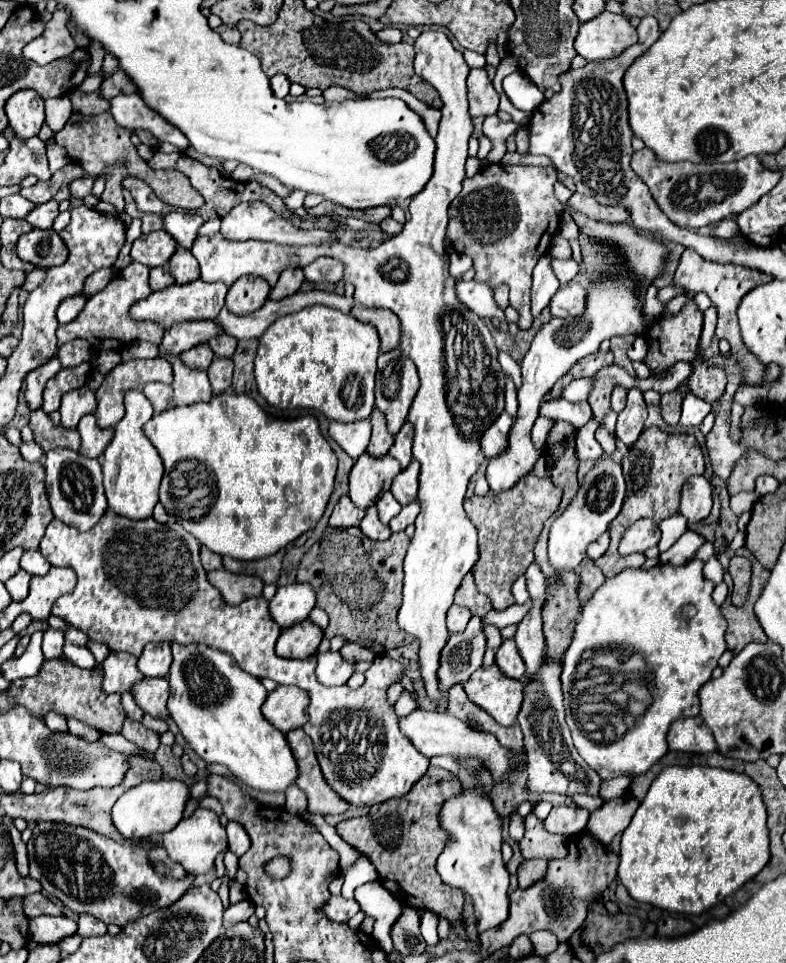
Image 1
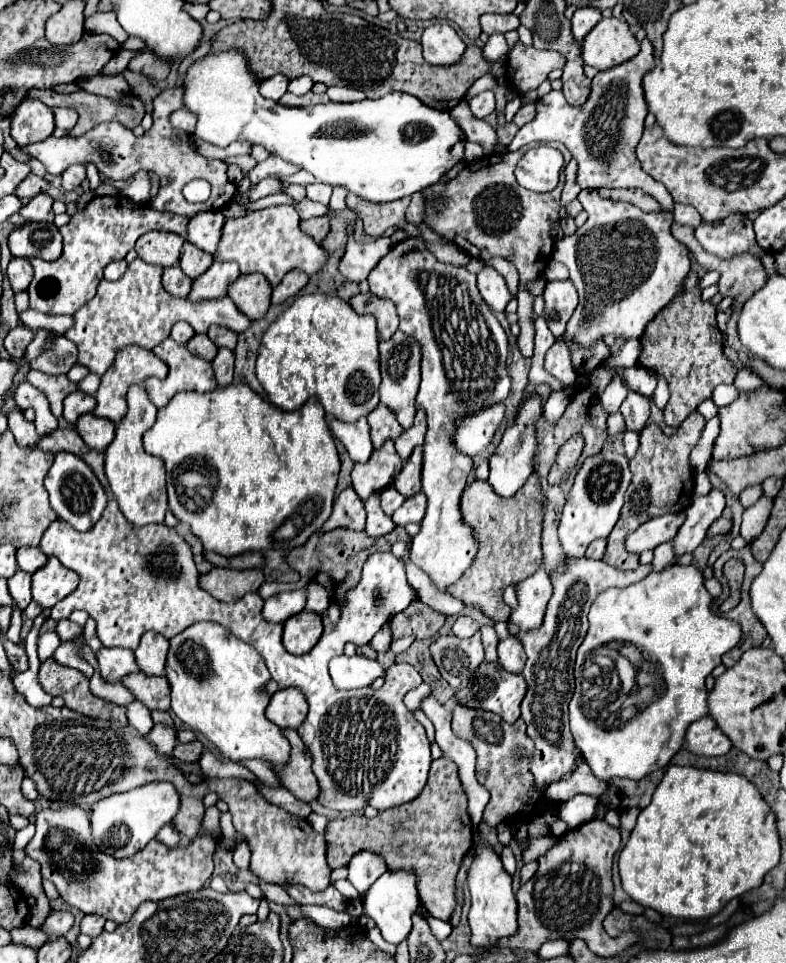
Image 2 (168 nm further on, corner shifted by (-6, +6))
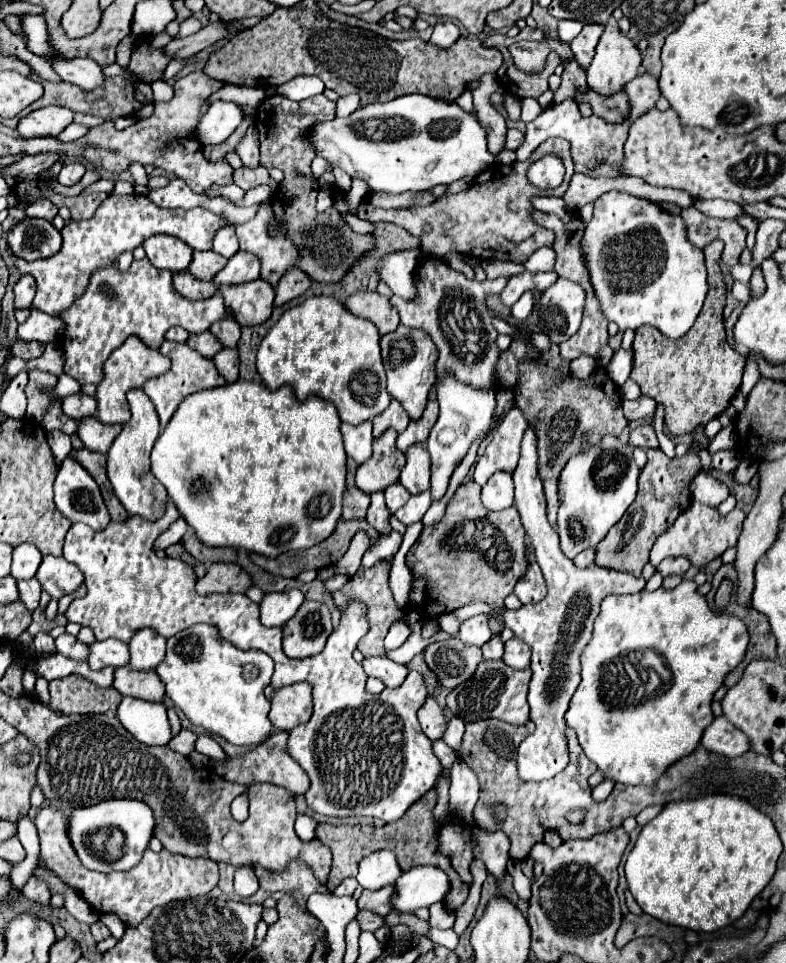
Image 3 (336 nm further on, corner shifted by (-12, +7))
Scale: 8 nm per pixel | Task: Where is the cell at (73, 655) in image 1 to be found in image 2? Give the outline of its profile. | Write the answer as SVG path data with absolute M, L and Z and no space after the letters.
M80 635L80 637L74 637L74 639L70 639L70 641L64 641L58 649L56 649L56 653L54 653L54 659L58 661L58 663L62 663L62 665L66 665L66 667L74 667L74 669L78 669L78 671L82 671L86 677L92 677L92 673L94 673L94 669L92 669L92 665L82 657L82 653L80 653L80 645L84 643L84 637Z

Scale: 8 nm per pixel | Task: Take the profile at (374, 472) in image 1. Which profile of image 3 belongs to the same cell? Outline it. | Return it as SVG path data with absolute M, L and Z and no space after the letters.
M386 430L380 438L374 440L372 456L358 466L356 486L366 492L386 490L390 484L398 482L398 476L406 464L404 454L396 448L396 430Z

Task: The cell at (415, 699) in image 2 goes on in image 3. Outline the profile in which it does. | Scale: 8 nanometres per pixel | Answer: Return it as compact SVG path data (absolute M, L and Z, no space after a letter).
M428 698L424 708L418 712L418 720L420 720L420 726L422 726L422 732L432 740L440 740L444 730L446 730L446 716L444 716L444 710L438 706L438 702L434 698Z

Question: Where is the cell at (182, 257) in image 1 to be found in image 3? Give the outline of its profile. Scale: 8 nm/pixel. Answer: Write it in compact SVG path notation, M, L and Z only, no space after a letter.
M196 250L188 270L192 276L196 276L200 280L212 280L226 266L226 262L228 260L224 256L212 252L212 250L204 250L204 252Z

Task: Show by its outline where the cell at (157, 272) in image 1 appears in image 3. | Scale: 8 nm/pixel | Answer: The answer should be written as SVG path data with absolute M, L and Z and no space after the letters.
M188 270L174 274L174 288L188 300L206 300L216 292L214 282L202 282L194 278Z

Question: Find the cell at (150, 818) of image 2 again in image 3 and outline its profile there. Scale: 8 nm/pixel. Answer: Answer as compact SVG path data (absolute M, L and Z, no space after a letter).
M108 800L88 808L76 808L68 816L68 836L80 862L96 872L122 872L136 866L152 838L154 816L138 800Z

